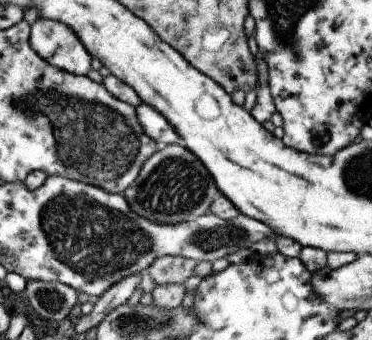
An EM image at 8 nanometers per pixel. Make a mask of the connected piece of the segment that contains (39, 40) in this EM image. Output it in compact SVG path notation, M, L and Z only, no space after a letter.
M40 17L31 25L31 45L44 60L62 70L84 76L92 70L91 51L68 24Z

